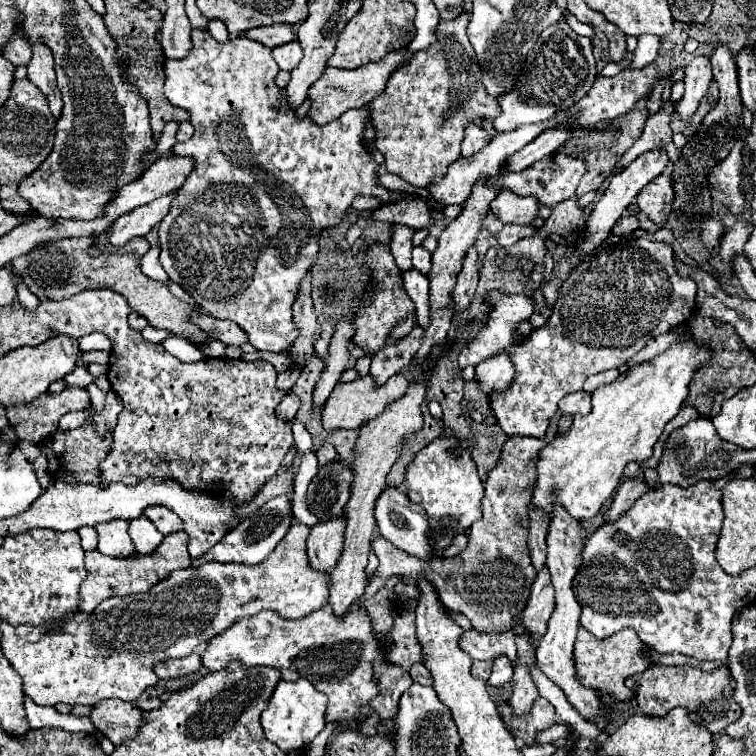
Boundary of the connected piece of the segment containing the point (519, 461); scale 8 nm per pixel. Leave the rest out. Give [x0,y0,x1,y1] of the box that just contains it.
[352,411,562,633]

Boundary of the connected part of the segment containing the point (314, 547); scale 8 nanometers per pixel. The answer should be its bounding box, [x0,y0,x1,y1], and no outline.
[306,517,344,573]

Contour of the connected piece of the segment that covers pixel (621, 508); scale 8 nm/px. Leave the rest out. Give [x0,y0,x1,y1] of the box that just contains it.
[604,479,648,521]

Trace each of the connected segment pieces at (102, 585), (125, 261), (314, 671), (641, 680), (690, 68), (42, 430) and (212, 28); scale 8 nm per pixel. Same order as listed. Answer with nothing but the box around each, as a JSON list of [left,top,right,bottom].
[[78,531,192,613],[10,229,210,341],[202,605,380,723],[626,665,740,733],[676,57,712,121],[10,385,90,443],[208,19,228,41]]

